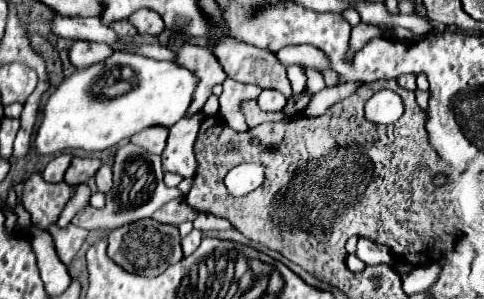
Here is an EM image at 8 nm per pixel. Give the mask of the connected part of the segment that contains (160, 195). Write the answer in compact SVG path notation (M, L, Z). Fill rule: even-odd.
M125 143L119 147L115 155L115 165L113 165L113 189L107 193L107 205L103 209L93 209L87 205L83 211L79 211L73 217L73 225L83 227L83 229L107 229L113 231L119 225L127 225L131 221L147 219L151 217L163 203L183 197L179 189L169 189L163 183L163 169L161 169L161 157L155 157L147 153L145 149L139 149L137 145Z

